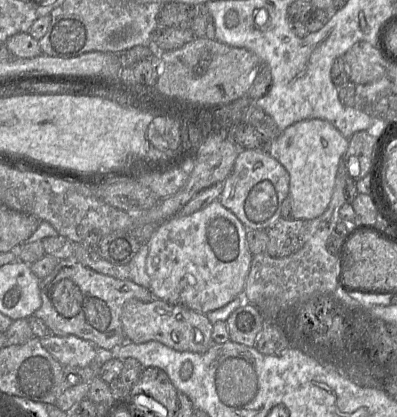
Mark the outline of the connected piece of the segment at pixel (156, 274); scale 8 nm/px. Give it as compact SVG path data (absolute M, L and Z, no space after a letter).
M219 199L193 214L175 215L160 223L147 245L146 272L155 298L208 313L242 296L253 255L247 245L245 226Z

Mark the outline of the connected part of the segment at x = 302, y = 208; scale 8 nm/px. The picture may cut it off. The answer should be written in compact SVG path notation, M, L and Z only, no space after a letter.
M307 119L300 122L297 122L288 128L286 128L283 132L279 134L276 141L272 141L272 153L273 155L287 170L290 177L290 196L292 198L292 218L295 220L303 220L303 221L311 221L319 216L321 216L326 209L332 199L333 191L336 184L336 176L338 173L338 168L341 162L344 162L345 157L349 157L349 153L351 152L351 136L343 129L341 126L335 126L332 122L326 119Z

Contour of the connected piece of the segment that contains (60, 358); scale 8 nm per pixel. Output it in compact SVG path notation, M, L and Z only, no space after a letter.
M74 335L40 338L42 347L63 367L86 367L95 358L95 346Z

